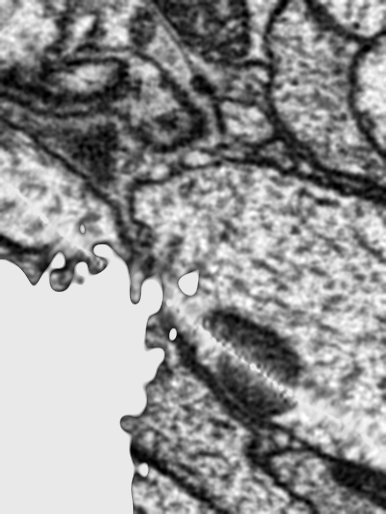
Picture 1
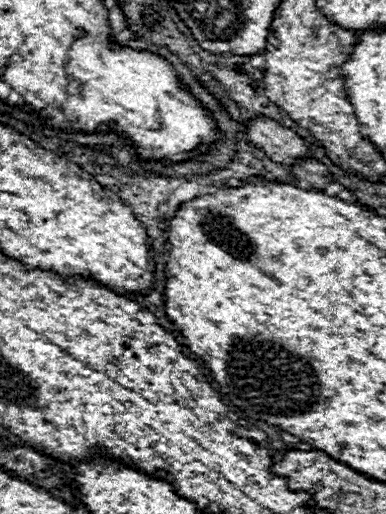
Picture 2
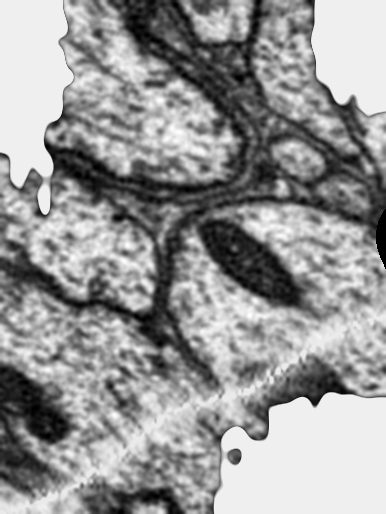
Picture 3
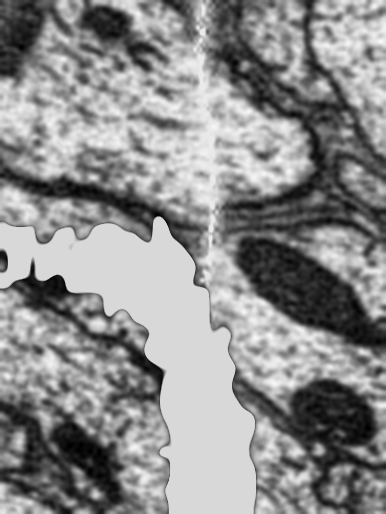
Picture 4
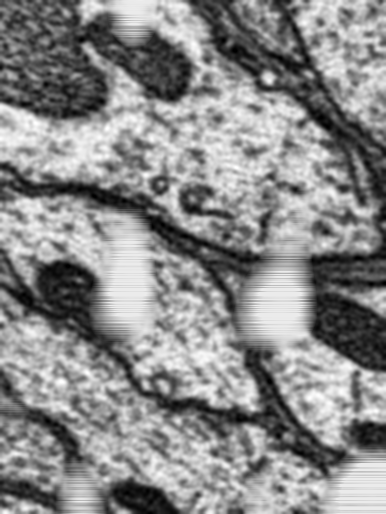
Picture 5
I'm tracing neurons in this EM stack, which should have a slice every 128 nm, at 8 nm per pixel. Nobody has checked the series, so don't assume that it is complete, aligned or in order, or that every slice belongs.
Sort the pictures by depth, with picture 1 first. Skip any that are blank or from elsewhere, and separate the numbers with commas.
1, 2, 3, 4, 5

